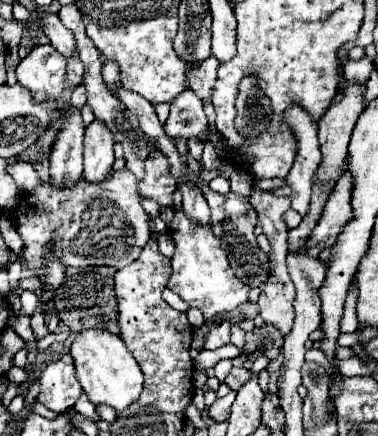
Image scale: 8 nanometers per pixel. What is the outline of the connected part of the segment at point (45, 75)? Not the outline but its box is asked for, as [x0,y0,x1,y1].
[16,45,66,101]

